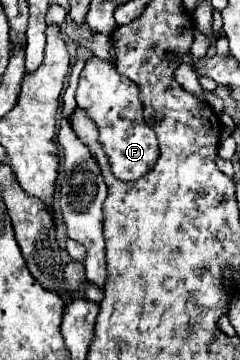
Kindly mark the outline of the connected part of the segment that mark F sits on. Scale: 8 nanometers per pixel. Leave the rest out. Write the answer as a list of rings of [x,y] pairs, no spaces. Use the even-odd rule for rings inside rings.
[[[89,56],[79,78],[79,88],[75,94],[77,106],[87,110],[89,118],[99,128],[99,140],[111,162],[111,170],[121,180],[137,180],[147,174],[159,154],[157,136],[143,120],[143,102],[139,100],[141,88],[129,78],[117,74],[114,64]]]

